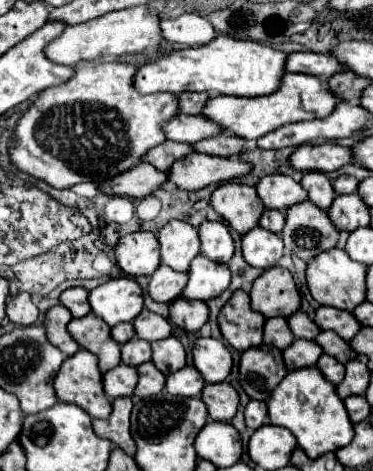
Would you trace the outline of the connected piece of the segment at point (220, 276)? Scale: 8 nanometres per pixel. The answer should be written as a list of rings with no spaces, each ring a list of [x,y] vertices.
[[[196,255],[188,269],[188,283],[182,291],[186,299],[208,301],[218,297],[230,285],[230,269],[224,263],[214,263],[202,255]]]

